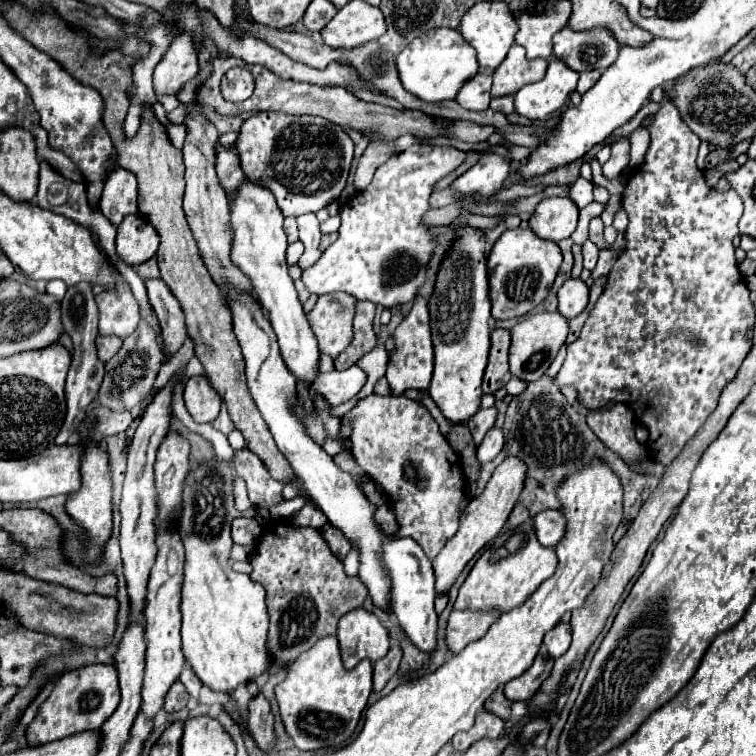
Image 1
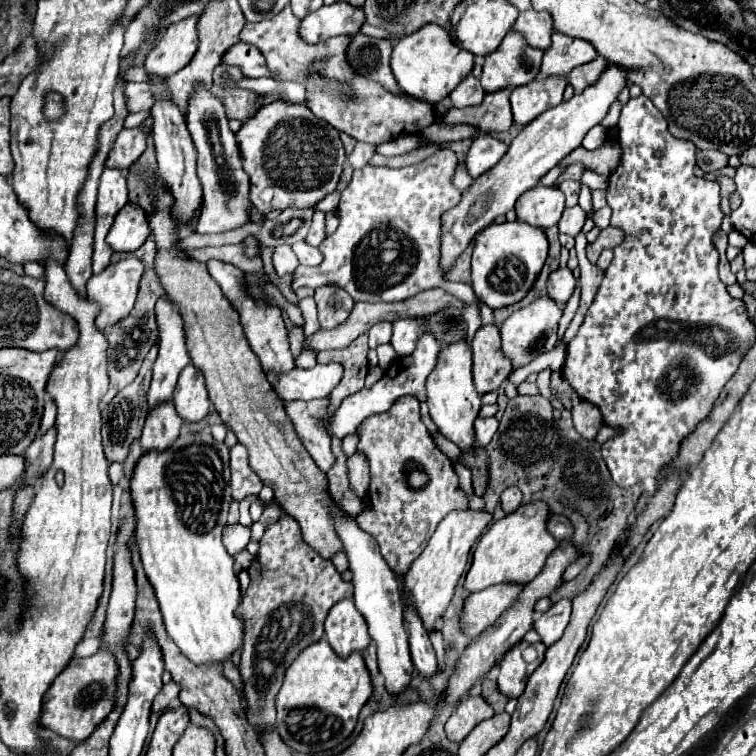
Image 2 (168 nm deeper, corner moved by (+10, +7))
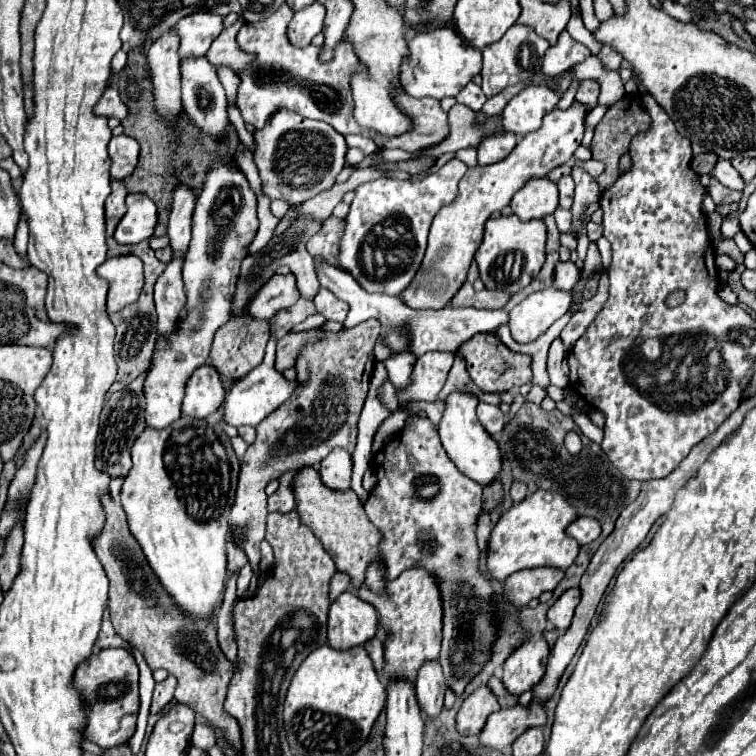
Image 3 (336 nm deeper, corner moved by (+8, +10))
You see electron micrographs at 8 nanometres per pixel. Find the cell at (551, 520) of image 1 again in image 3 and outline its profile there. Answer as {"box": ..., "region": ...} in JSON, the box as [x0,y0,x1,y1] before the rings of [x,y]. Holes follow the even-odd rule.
{"box":[567,517,601,545],"region":[[[577,517],[573,525],[567,525],[567,535],[571,535],[579,545],[591,543],[595,537],[599,537],[599,533],[601,533],[599,523],[589,517]]]}

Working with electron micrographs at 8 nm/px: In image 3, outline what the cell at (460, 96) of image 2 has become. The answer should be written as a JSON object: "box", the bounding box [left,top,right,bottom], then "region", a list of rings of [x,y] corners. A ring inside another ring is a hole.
{"box":[455,83,487,111],"region":[[[475,83],[465,85],[465,89],[463,89],[455,99],[457,99],[457,103],[471,107],[473,111],[479,111],[479,109],[485,105],[485,101],[487,101],[487,97],[483,95],[481,87],[475,85]]]}

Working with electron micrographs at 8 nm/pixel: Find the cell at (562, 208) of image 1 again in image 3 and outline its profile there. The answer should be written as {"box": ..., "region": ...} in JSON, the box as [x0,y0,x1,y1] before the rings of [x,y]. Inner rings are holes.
{"box":[511,177,559,221],"region":[[[547,177],[531,179],[529,185],[515,193],[515,197],[511,199],[511,209],[521,221],[543,219],[559,207],[557,199],[557,185],[553,181],[549,181]]]}

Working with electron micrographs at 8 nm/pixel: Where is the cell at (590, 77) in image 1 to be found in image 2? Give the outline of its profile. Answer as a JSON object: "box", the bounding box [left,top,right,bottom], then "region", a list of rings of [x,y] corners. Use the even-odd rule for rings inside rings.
{"box":[567,56,609,94],"region":[[[597,56],[589,64],[581,64],[581,68],[575,68],[573,72],[569,72],[567,80],[575,88],[575,94],[581,94],[585,88],[593,86],[607,66],[609,66],[609,62],[601,56]]]}

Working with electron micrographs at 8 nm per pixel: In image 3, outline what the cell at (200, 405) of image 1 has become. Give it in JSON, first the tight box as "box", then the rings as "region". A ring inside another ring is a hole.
{"box":[183,365,225,417],"region":[[[201,365],[193,371],[185,385],[183,415],[187,417],[207,417],[219,409],[225,399],[223,379],[211,365]]]}

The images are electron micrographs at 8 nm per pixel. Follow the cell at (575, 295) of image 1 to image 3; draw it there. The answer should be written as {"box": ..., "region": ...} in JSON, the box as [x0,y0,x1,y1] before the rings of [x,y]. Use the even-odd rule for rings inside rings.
{"box":[553,261,579,291],"region":[[[567,261],[567,263],[557,263],[555,265],[555,277],[553,277],[553,287],[555,289],[563,289],[563,291],[571,291],[579,281],[579,269],[575,267],[575,263]]]}

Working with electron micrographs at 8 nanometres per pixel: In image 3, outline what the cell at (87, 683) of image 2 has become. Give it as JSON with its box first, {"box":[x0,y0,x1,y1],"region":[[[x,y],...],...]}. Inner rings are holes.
{"box":[73,649,139,749],"region":[[[103,649],[79,663],[73,675],[73,685],[79,691],[87,713],[83,741],[93,741],[101,749],[107,749],[123,745],[133,737],[139,713],[139,669],[135,657],[127,649]]]}

